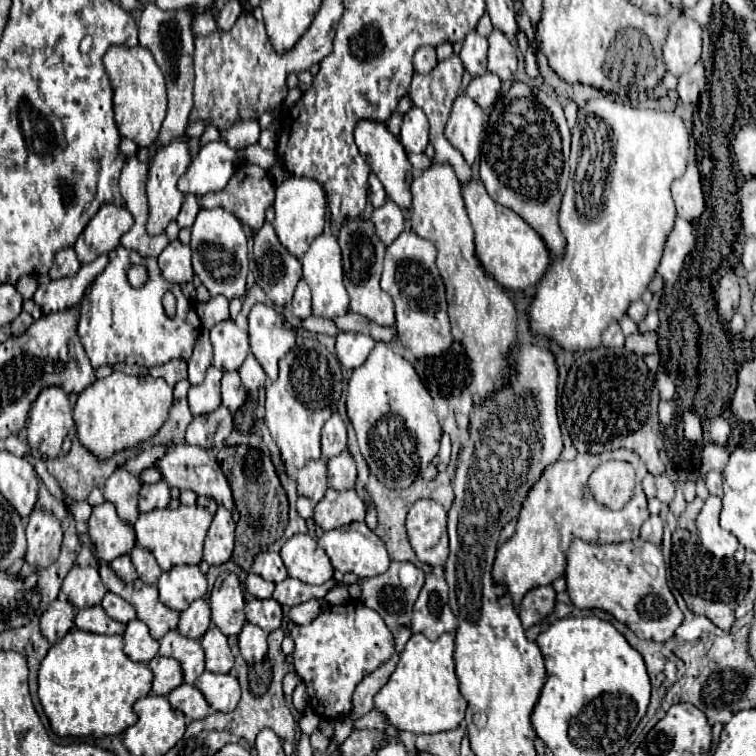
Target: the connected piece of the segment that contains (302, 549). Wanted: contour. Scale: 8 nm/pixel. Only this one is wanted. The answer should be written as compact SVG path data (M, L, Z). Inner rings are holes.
M293 535L281 549L289 577L309 585L323 585L333 577L333 565L311 535Z

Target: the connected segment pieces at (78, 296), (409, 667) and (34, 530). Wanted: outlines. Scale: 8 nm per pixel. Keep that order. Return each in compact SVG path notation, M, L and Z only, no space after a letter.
M99 255L95 261L81 265L79 273L73 277L55 279L45 287L39 287L35 293L35 301L43 307L45 313L51 311L65 311L81 303L87 287L93 283L93 279L107 267L109 255Z
M421 633L411 635L407 641L395 673L387 685L375 695L375 709L383 711L389 723L399 731L411 733L441 733L459 727L465 719L467 701L459 691L459 679L455 675L453 647L455 635L443 633L437 641L427 639Z
M35 507L33 513L29 515L29 523L25 531L27 531L25 561L41 569L49 567L59 557L59 549L63 541L59 519L53 513Z

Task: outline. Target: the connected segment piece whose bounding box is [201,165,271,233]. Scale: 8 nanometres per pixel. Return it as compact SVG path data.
M241 165L223 191L207 193L201 197L201 207L221 207L233 213L249 231L257 233L265 223L265 211L271 205L271 187L265 187L265 183L247 181L261 181L263 177L263 169Z

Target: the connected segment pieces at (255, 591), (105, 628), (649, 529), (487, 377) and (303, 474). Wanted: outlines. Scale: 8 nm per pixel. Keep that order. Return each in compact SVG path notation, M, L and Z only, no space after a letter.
M249 573L247 575L247 589L257 599L271 599L273 597L273 591L275 591L275 583L269 583L263 577Z
M101 605L77 611L75 625L77 625L77 629L83 629L83 631L106 635L122 635L126 627L124 624L111 619Z
M651 515L643 527L641 527L641 537L655 543L657 547L661 547L661 537L663 537L663 521L659 519L659 515Z
M433 161L425 171L413 177L411 193L413 231L423 239L433 241L433 245L437 247L437 267L447 287L453 337L463 343L471 359L473 381L469 389L473 393L473 401L479 403L487 399L487 395L491 395L511 373L505 353L515 343L515 307L507 293L499 289L499 285L491 277L485 275L475 259L473 227L463 203L461 183L451 165Z
M325 459L307 461L305 467L297 471L297 493L309 497L311 501L321 501L327 491L327 463Z

